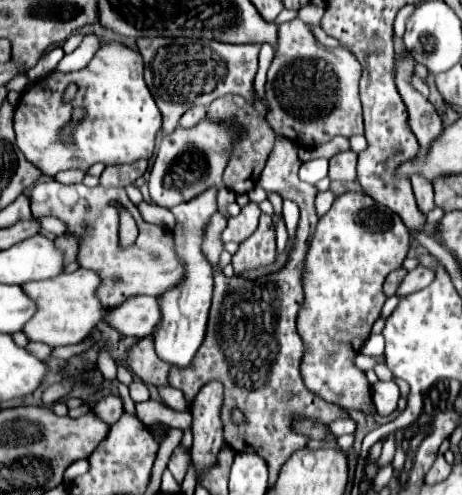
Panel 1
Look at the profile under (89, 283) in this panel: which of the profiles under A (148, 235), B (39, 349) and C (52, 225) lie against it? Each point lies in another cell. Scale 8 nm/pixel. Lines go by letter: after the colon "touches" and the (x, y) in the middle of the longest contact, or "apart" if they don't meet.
A: touches (99, 286)
B: touches (42, 342)
C: apart

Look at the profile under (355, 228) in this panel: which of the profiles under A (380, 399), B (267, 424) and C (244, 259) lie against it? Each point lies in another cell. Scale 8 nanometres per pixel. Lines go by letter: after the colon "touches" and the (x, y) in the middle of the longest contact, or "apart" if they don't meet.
A: touches (370, 395)
B: touches (298, 331)
C: apart

